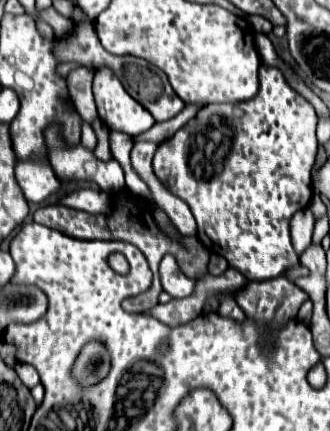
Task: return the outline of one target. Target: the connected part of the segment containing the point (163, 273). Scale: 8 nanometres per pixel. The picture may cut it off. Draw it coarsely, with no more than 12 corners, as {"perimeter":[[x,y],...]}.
{"perimeter":[[164,255],[160,279],[174,299],[190,297],[196,279],[180,271],[174,255]]}

